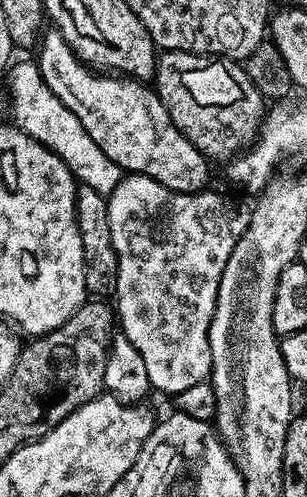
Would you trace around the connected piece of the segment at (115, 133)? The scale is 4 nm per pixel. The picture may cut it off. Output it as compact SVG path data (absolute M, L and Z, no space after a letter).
M47 33L40 38L41 54L36 54L35 57L43 79L51 87L51 91L59 95L63 105L83 123L87 135L91 135L91 139L95 139L95 143L100 145L107 159L111 159L126 174L141 173L144 177L163 183L163 187L176 193L199 193L208 186L205 184L209 181L210 162L180 133L179 128L175 127L164 103L144 80L134 79L128 75L106 75L86 65L77 56L76 51L65 42L61 33Z

